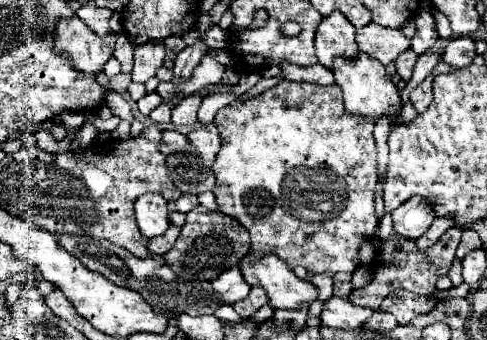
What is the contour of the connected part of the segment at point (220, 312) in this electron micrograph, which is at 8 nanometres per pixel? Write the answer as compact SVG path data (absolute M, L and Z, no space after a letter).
M228 304L216 307L214 310L214 315L219 320L226 320L235 323L242 320L242 318L233 309L232 305Z

